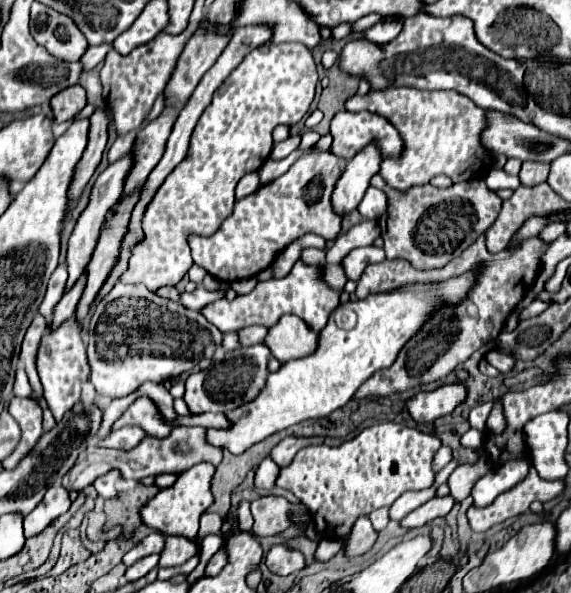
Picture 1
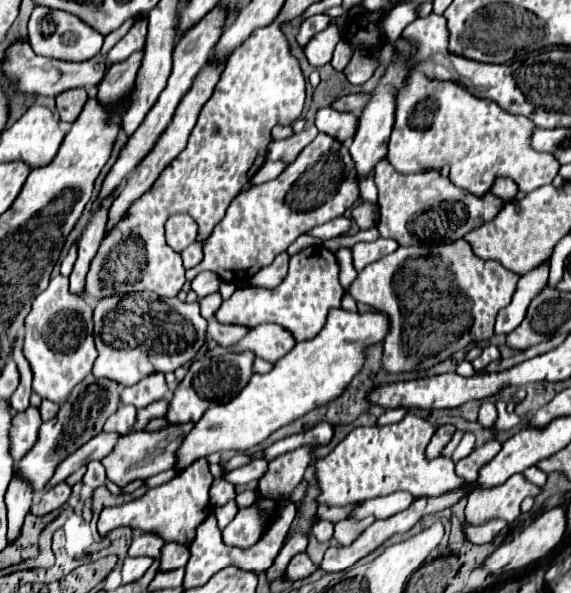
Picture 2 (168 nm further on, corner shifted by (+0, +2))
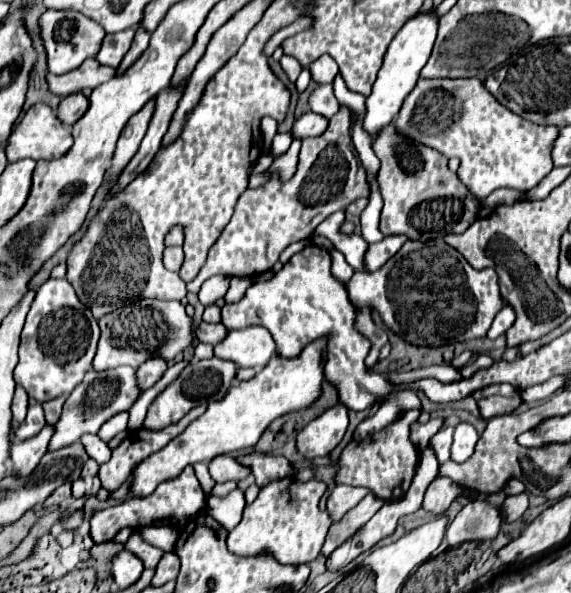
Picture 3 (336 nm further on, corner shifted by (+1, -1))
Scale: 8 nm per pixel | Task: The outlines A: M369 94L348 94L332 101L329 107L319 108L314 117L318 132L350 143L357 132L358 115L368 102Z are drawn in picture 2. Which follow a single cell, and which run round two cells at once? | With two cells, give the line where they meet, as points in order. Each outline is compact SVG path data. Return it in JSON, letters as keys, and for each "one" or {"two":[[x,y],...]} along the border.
{"A":{"two":[[329,106],[339,111],[352,112],[357,115]]}}

